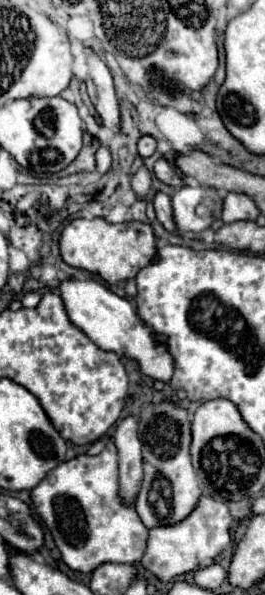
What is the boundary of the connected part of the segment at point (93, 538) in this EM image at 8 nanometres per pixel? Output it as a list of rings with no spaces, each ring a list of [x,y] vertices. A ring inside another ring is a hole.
[[[109,441],[99,455],[77,455],[63,461],[59,467],[47,473],[47,477],[31,489],[31,501],[37,515],[43,519],[53,535],[53,541],[61,553],[61,559],[79,573],[91,573],[101,563],[131,563],[139,565],[147,547],[147,527],[143,527],[135,507],[123,507],[119,503],[119,467],[115,443]]]

